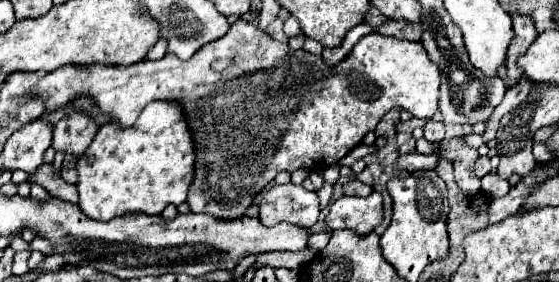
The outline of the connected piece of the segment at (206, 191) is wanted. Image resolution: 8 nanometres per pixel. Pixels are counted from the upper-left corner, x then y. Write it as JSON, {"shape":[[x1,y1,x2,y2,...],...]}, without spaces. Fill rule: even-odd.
{"shape":[[243,18,231,24,229,32,217,42,203,46,191,60,183,62,173,54,161,60,141,60,131,66,63,66,47,74,39,82,39,92,47,102,47,110,57,110,67,100,79,94,91,94,99,110,121,126,133,126,141,110,151,100,179,100,195,142,195,180,189,188,187,204,191,212,211,214,215,218,241,218,251,200,283,170,325,170,337,164,345,154,361,144,367,132,373,132,377,122,393,108,399,106,415,118,429,120,439,104,441,70,429,60,421,42,397,40,383,34,363,36,351,54,337,66,327,66,321,56,305,50,291,50,285,42,273,40,267,32],[219,56,235,56,233,64,223,72,213,72,211,62]]}

